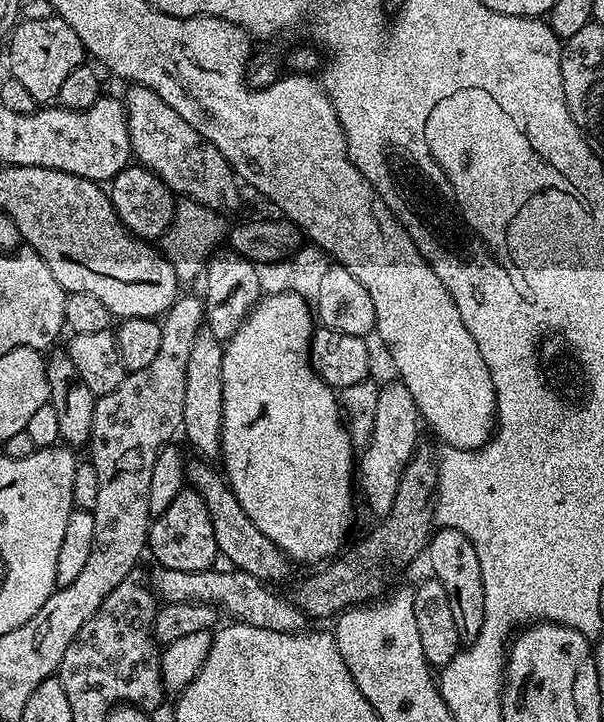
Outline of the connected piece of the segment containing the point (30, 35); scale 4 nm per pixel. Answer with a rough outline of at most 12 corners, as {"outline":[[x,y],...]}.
{"outline":[[55,14],[21,19],[6,47],[11,79],[55,101],[86,60]]}

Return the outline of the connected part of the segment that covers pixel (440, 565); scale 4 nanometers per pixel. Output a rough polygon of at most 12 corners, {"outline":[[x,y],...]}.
{"outline":[[433,531],[426,561],[461,641],[484,621],[482,566],[466,534]]}

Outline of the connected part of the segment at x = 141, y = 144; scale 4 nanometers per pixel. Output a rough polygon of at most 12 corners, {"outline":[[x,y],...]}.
{"outline":[[154,90],[122,99],[133,157],[221,214],[241,185],[223,154]]}

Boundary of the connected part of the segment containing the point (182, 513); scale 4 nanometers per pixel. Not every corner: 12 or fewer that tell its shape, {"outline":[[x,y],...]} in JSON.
{"outline":[[191,486],[151,521],[148,548],[170,570],[217,563],[206,502]]}

